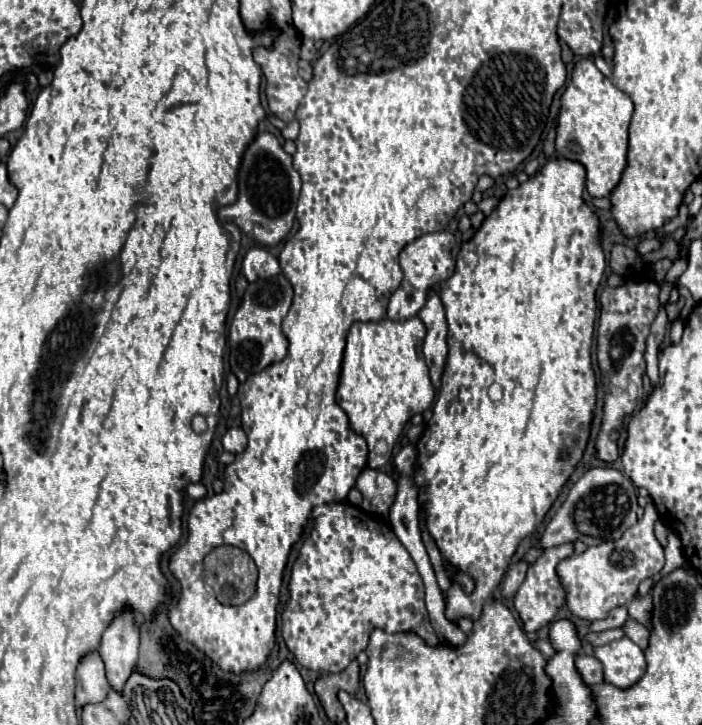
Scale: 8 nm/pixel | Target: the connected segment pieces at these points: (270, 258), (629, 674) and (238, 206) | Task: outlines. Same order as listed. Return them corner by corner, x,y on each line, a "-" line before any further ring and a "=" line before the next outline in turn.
254,247
242,261
242,275
252,283
256,279
268,279
280,273
278,259
262,247
=
628,637
594,647
594,657
602,663
604,683
610,683
618,689
632,687
646,671
642,649
=
258,133
244,153
240,171
238,171
238,199
232,205
226,205
218,211
222,221
236,223
248,237
256,239
262,245
280,243
292,229
296,215
296,201
300,195
300,175
292,167
292,157
284,153
282,145
272,133

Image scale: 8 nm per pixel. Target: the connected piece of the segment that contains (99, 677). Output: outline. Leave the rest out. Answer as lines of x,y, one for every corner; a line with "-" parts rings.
90,653
78,665
78,685
76,685
76,707
82,709
88,703
100,703
108,697
110,685
106,681
104,663
98,653

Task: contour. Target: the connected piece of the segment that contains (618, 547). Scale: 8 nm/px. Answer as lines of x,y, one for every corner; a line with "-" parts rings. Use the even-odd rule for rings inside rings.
652,503
644,507
644,517
632,525
618,541
608,541
596,547
588,547
580,555
570,555
562,559
556,567
560,583
566,591
568,609
586,621
606,619
614,607
628,605
636,591
638,583
646,577
654,577
664,567
664,549
654,537
654,521
658,513

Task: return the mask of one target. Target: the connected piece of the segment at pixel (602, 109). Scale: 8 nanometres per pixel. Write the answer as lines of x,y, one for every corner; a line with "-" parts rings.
580,59
570,83
560,99
560,115
556,127
556,157
570,159
586,169
586,189
592,197
608,197
620,183
626,167
628,151
628,125
634,105
632,99
616,89
608,77
604,77
592,59

